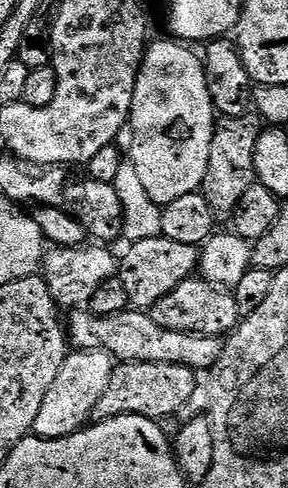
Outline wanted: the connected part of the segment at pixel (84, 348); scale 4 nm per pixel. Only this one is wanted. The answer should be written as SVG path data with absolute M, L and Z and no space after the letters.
M76 310L69 315L72 317L67 317L66 331L73 349L82 352L106 352L120 362L166 362L181 364L193 370L212 367L215 369L225 359L226 344L219 336L166 330L158 326L152 315L144 310L112 312L109 316L95 316L88 311L92 310Z

